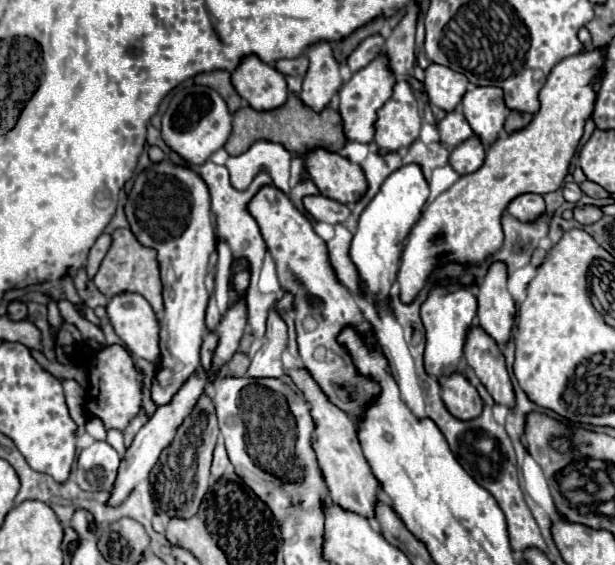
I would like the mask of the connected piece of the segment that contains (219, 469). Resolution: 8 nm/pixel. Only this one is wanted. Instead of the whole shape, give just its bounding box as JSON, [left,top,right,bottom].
[212,441,228,479]

